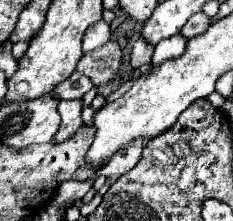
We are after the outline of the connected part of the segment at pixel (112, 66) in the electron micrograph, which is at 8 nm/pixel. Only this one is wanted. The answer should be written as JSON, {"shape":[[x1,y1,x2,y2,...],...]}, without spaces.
{"shape":[[109,41,100,48,84,54,78,62,78,72,86,74,97,87,112,80,122,66,122,48]]}

